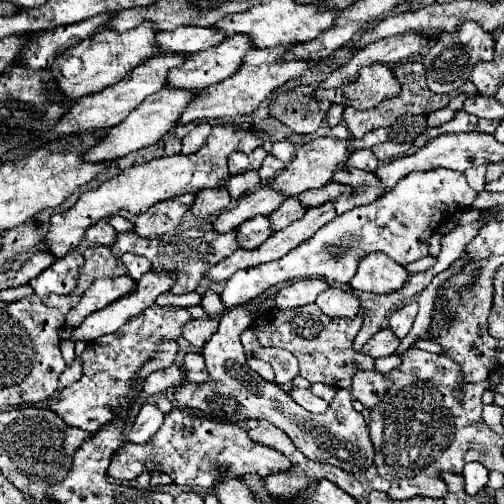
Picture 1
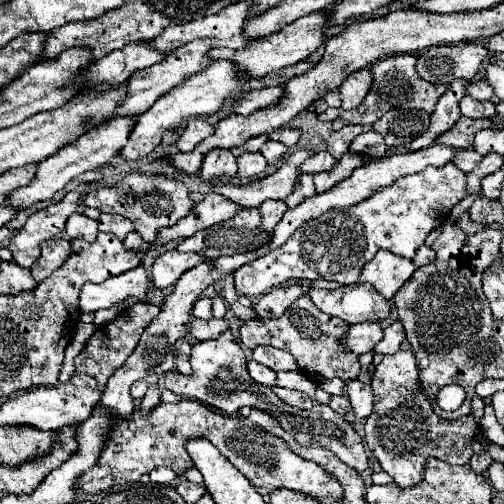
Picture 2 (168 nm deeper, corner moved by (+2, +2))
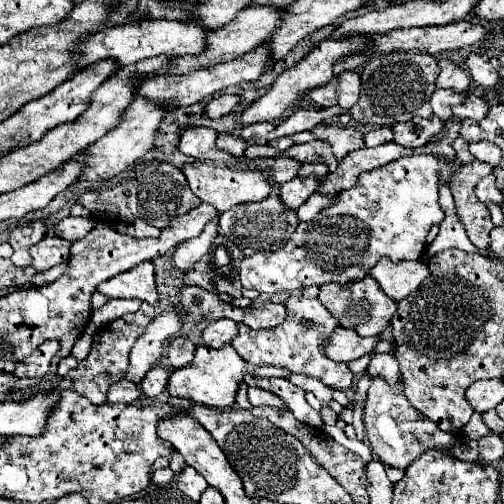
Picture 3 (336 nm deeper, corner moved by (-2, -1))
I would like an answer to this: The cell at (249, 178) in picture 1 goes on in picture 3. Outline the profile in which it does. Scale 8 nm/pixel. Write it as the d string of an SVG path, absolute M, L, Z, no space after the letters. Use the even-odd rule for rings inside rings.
M247 146L245 158L247 160L257 160L257 158L273 158L279 156L279 150L273 146Z

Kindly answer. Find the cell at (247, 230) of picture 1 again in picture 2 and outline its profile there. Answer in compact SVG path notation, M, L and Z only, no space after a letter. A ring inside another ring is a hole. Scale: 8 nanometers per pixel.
M265 201L265 203L261 203L259 211L263 217L263 229L273 231L277 221L281 221L283 213L287 211L287 205L285 205L285 201Z

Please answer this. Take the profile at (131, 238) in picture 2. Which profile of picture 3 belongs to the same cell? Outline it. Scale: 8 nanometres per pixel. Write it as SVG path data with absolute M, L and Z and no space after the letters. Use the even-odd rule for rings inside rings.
M137 220L137 224L135 224L135 236L137 238L149 238L149 236L159 236L159 230L157 228L153 228L153 226L149 226L149 224L145 224L143 220Z

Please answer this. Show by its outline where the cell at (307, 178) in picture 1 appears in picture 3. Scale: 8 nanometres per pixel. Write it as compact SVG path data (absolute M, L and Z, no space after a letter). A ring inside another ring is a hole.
M201 162L201 164L187 164L183 168L183 174L191 186L191 190L203 200L213 204L219 212L225 212L233 206L247 204L247 202L261 202L271 194L271 186L275 184L273 176L267 176L267 172L239 172L231 168L223 168L213 162Z

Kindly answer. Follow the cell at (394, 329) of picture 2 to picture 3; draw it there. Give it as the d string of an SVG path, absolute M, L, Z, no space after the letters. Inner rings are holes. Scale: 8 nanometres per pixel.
M389 352L374 354L371 356L367 372L372 378L375 376L385 376L389 380L389 384L393 384L393 380L399 378L399 362Z

